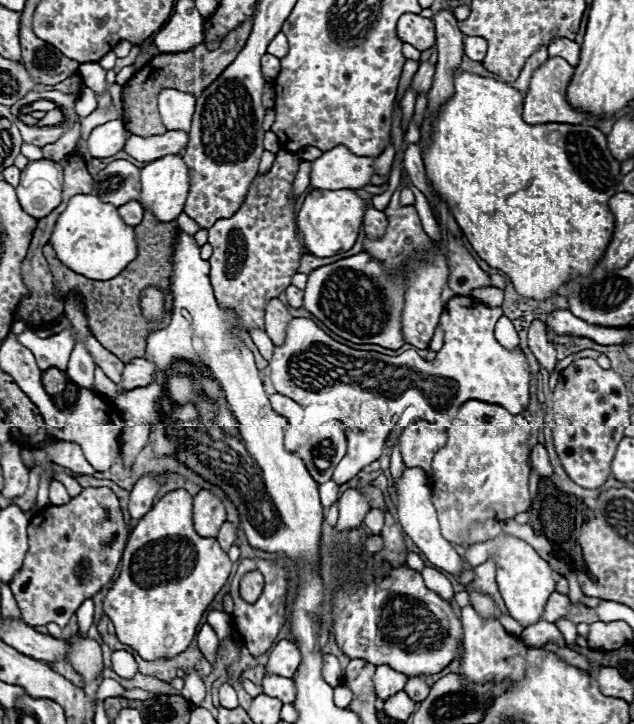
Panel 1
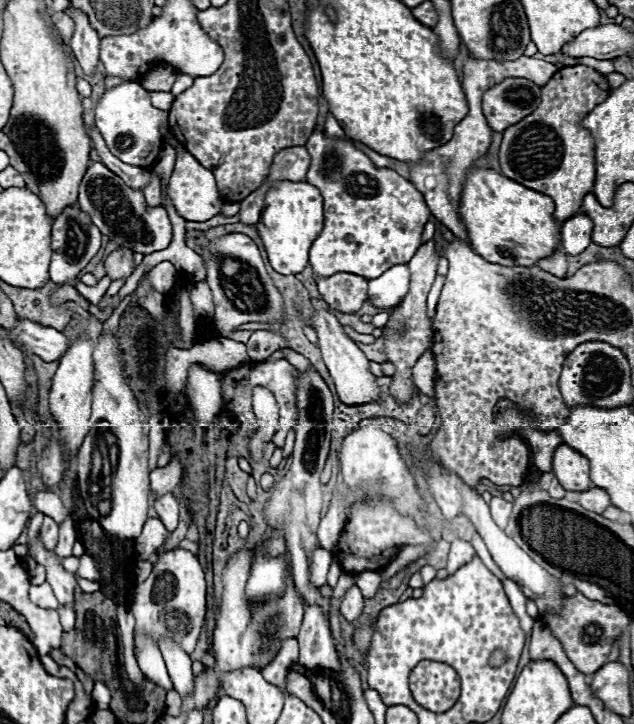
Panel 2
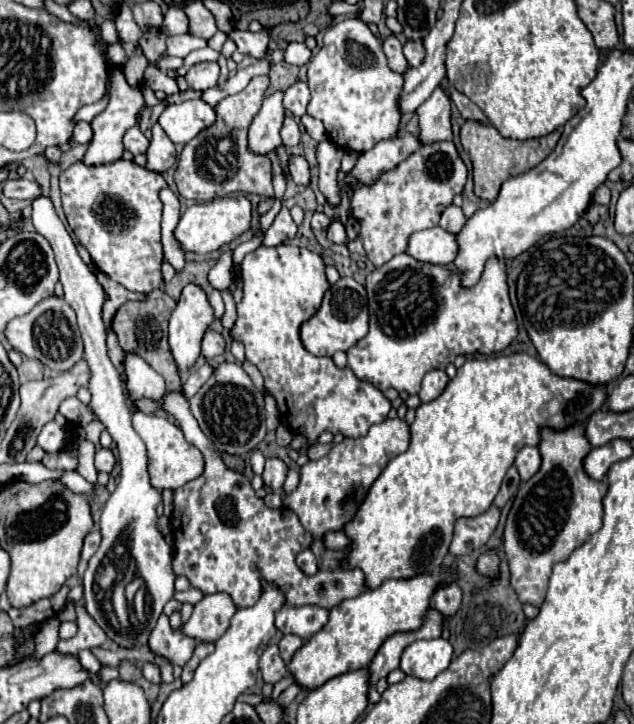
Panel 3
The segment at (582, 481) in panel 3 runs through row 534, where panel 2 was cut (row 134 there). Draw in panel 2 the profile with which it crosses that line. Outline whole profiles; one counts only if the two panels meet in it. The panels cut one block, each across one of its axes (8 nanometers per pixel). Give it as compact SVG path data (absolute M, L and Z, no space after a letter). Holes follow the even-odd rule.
M560 68L548 80L548 84L542 86L540 106L530 116L504 130L500 144L502 174L550 196L556 204L554 220L560 224L578 212L584 194L588 194L594 186L594 138L580 126L580 118L584 118L584 114L588 114L596 102L604 102L604 98L608 98L608 90L610 86L606 78L594 68Z

